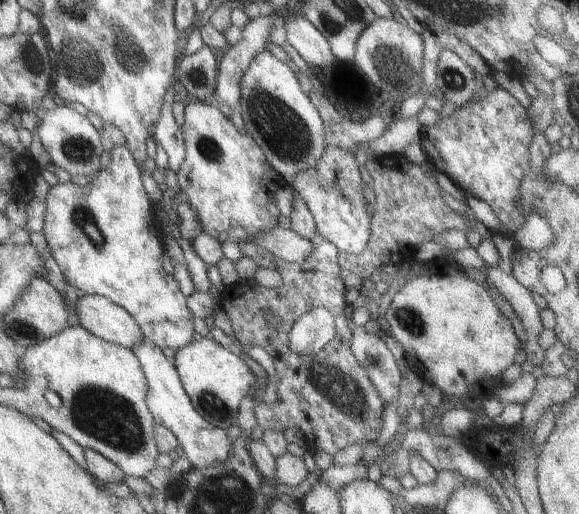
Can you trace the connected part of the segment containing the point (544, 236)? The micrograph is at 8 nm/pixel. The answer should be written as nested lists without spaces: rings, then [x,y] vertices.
[[[529,212],[517,232],[513,232],[509,238],[516,248],[535,251],[551,244],[551,234],[550,224],[541,214]]]

